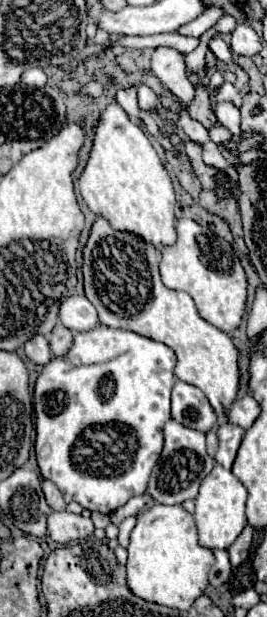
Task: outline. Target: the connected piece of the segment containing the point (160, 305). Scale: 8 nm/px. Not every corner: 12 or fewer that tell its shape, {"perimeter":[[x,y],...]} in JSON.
{"perimeter":[[97,217],[85,295],[103,325],[171,347],[217,417],[239,351],[161,283],[157,251]]}

